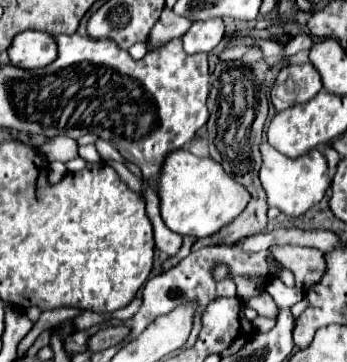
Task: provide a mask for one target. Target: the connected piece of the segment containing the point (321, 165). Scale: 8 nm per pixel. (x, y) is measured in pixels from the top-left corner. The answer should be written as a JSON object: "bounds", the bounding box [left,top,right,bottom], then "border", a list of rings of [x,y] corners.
{"bounds":[259,141,331,217],"border":[[[263,141],[261,143],[261,157],[263,157],[263,163],[259,169],[259,179],[261,179],[261,185],[267,193],[269,207],[277,207],[287,217],[299,217],[323,199],[331,179],[327,177],[327,161],[317,149],[311,149],[309,153],[305,153],[297,159],[291,159],[291,157],[281,155],[267,141]]]}

